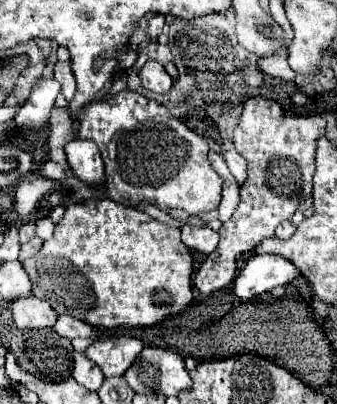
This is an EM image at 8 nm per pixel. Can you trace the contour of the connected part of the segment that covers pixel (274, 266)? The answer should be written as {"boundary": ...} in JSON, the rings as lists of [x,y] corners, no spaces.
{"boundary":[[[254,254],[234,278],[232,294],[246,302],[254,296],[270,292],[276,286],[284,286],[298,276],[300,272],[286,258],[278,258],[276,254]]]}

